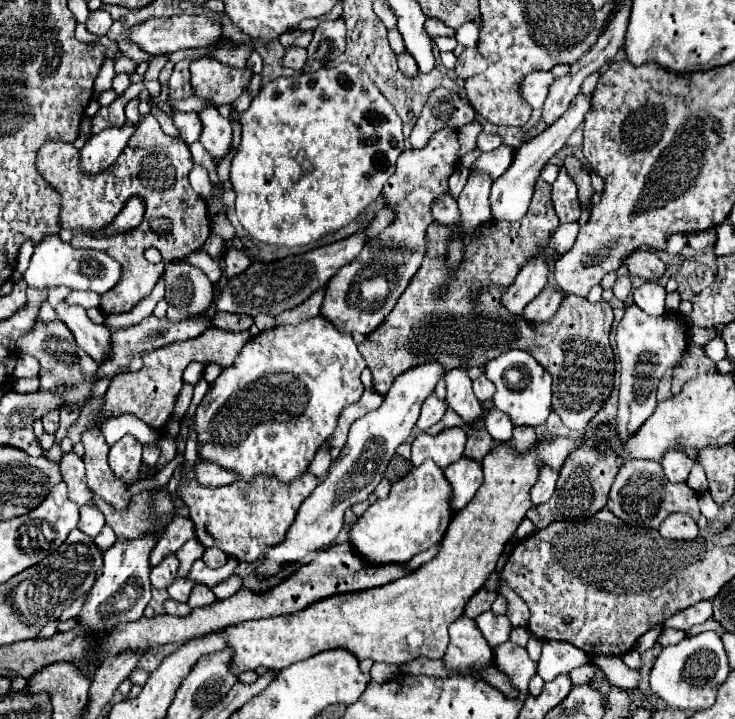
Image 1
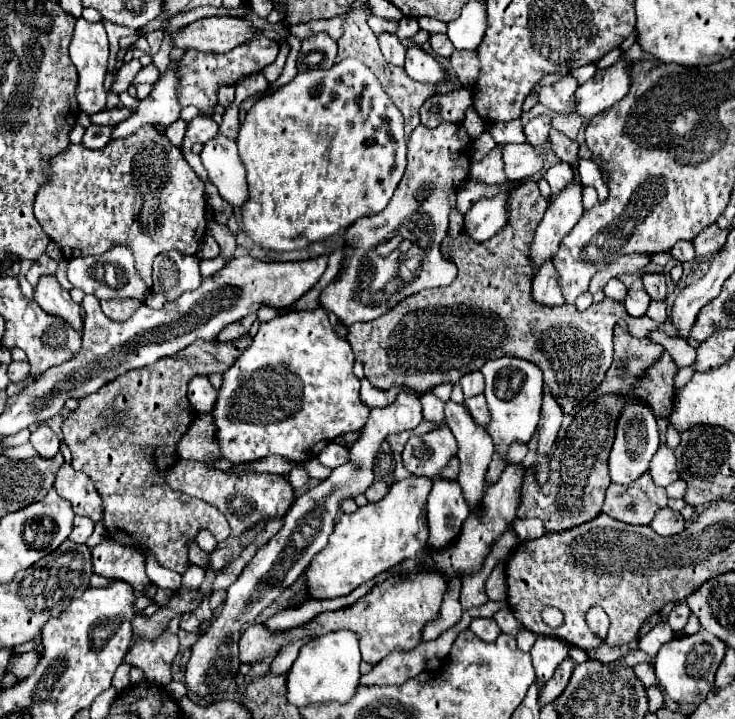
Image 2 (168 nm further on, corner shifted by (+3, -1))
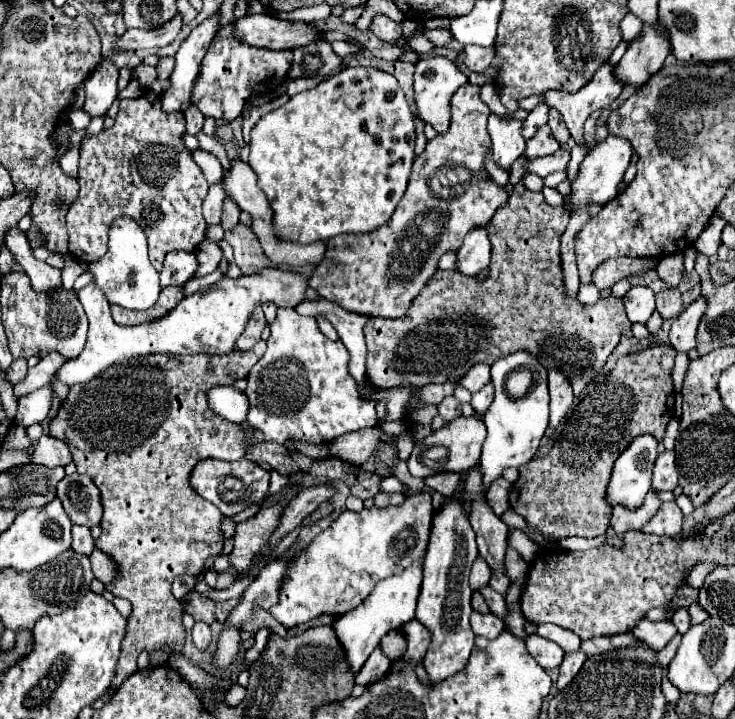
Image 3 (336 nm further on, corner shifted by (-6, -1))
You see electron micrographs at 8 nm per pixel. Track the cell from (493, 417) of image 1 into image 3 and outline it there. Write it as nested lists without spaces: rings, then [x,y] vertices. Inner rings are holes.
[[[490,381],[480,391],[476,391],[472,395],[472,407],[474,407],[476,415],[484,415],[492,401],[494,401],[494,387],[492,387],[492,381]]]

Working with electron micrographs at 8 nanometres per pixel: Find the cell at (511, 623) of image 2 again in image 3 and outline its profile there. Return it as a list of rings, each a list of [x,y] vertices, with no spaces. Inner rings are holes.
[[[482,587],[482,589],[478,589],[478,591],[480,591],[482,597],[486,599],[490,611],[492,611],[494,615],[498,615],[498,617],[504,617],[504,613],[506,613],[506,601],[504,601],[504,597],[500,597],[500,593],[496,593],[496,591],[490,589],[490,587]]]

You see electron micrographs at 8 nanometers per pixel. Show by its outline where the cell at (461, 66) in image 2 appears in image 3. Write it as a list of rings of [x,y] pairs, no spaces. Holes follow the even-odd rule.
[[[468,45],[464,49],[464,65],[470,71],[484,73],[494,59],[494,47],[480,47],[480,45]]]

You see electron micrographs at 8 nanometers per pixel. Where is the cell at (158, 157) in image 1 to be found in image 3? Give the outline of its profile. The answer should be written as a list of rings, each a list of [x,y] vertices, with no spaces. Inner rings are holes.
[[[146,91],[136,99],[120,101],[116,123],[100,135],[82,141],[80,191],[66,213],[72,257],[84,263],[104,257],[108,229],[122,215],[140,221],[144,227],[150,261],[156,271],[162,269],[166,253],[174,249],[194,251],[204,241],[202,201],[208,193],[208,183],[182,141],[184,133],[184,115],[164,113],[160,95]]]

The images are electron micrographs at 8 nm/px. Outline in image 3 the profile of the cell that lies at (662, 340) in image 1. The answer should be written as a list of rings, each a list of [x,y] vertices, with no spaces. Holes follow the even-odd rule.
[[[638,437],[616,459],[610,483],[606,487],[606,503],[622,505],[628,511],[640,509],[646,493],[652,487],[652,465],[658,457],[658,443],[654,437]]]

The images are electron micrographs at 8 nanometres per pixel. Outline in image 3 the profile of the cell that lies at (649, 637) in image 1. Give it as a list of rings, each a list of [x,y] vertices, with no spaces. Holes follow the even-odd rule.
[[[703,562],[696,565],[690,572],[687,582],[694,588],[702,587],[706,576],[715,569],[716,564],[713,562]]]

